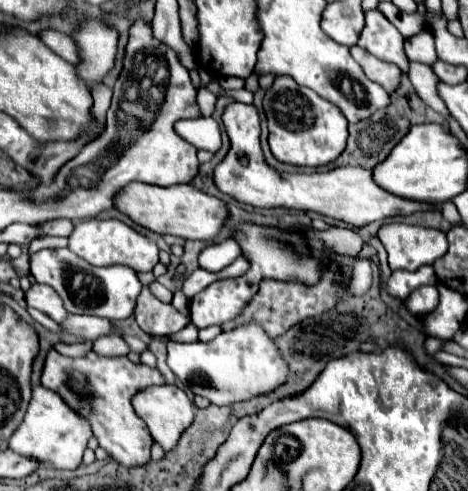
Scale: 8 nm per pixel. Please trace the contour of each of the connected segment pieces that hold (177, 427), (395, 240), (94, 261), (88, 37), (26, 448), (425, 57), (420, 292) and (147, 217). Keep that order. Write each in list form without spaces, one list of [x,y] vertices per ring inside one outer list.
[[[165,385],[165,387],[149,387],[147,391],[141,391],[133,399],[135,411],[141,415],[145,425],[149,427],[153,439],[163,447],[165,453],[173,451],[183,435],[185,429],[189,429],[195,421],[195,407],[193,401],[181,391],[177,385]]]
[[[405,223],[383,225],[379,229],[379,241],[389,255],[391,271],[417,271],[423,265],[433,265],[447,253],[445,233]]]
[[[87,219],[79,221],[69,235],[69,245],[67,245],[77,257],[85,259],[93,267],[109,267],[109,265],[125,265],[131,267],[133,271],[153,271],[153,267],[159,263],[159,249],[157,245],[127,227],[119,219]]]
[[[83,21],[75,35],[75,45],[83,59],[83,63],[75,69],[85,79],[85,83],[93,87],[93,83],[101,81],[113,67],[117,31],[101,21]]]
[[[39,385],[33,387],[31,403],[23,417],[23,423],[15,429],[15,433],[9,439],[9,449],[39,463],[49,463],[53,469],[73,471],[81,465],[81,457],[83,451],[87,449],[89,439],[91,439],[91,427],[87,427],[87,421],[79,419],[79,415],[75,415],[63,403],[63,399],[59,399],[59,395]]]
[[[425,29],[423,33],[419,31],[417,35],[409,37],[405,41],[405,55],[409,61],[419,61],[419,63],[427,63],[431,65],[435,55],[435,47],[433,47],[433,35]]]
[[[423,285],[415,289],[407,298],[406,308],[415,317],[425,317],[429,315],[439,304],[439,292],[435,285]]]
[[[129,183],[115,195],[113,205],[143,229],[149,229],[159,235],[177,235],[193,241],[213,241],[221,231],[227,215],[223,201],[195,189],[193,185],[155,187],[145,183]]]

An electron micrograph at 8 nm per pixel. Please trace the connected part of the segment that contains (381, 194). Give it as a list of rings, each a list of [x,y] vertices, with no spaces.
[[[233,103],[223,113],[223,123],[231,139],[227,157],[215,169],[215,185],[241,203],[255,207],[287,207],[299,211],[315,211],[331,219],[349,223],[351,227],[365,227],[373,221],[383,221],[395,215],[413,215],[417,211],[435,211],[439,205],[419,203],[397,197],[381,189],[373,181],[373,173],[363,167],[337,167],[327,173],[291,173],[283,175],[273,171],[265,161],[259,145],[259,113],[253,105]]]

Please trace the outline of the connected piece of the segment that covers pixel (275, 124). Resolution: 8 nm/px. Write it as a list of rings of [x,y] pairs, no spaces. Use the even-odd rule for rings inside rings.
[[[291,77],[275,79],[275,83],[265,95],[263,107],[267,113],[267,121],[269,121],[269,147],[277,161],[287,163],[287,165],[297,165],[297,167],[319,167],[319,165],[327,165],[335,161],[343,153],[343,147],[347,141],[347,119],[343,117],[339,107],[321,99],[315,91],[295,85]]]

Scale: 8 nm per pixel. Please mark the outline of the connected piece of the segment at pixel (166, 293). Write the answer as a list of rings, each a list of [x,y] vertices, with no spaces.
[[[159,281],[151,283],[151,293],[153,293],[159,301],[163,301],[163,303],[171,303],[171,299],[173,299],[173,293],[171,293],[167,287],[163,287]]]

